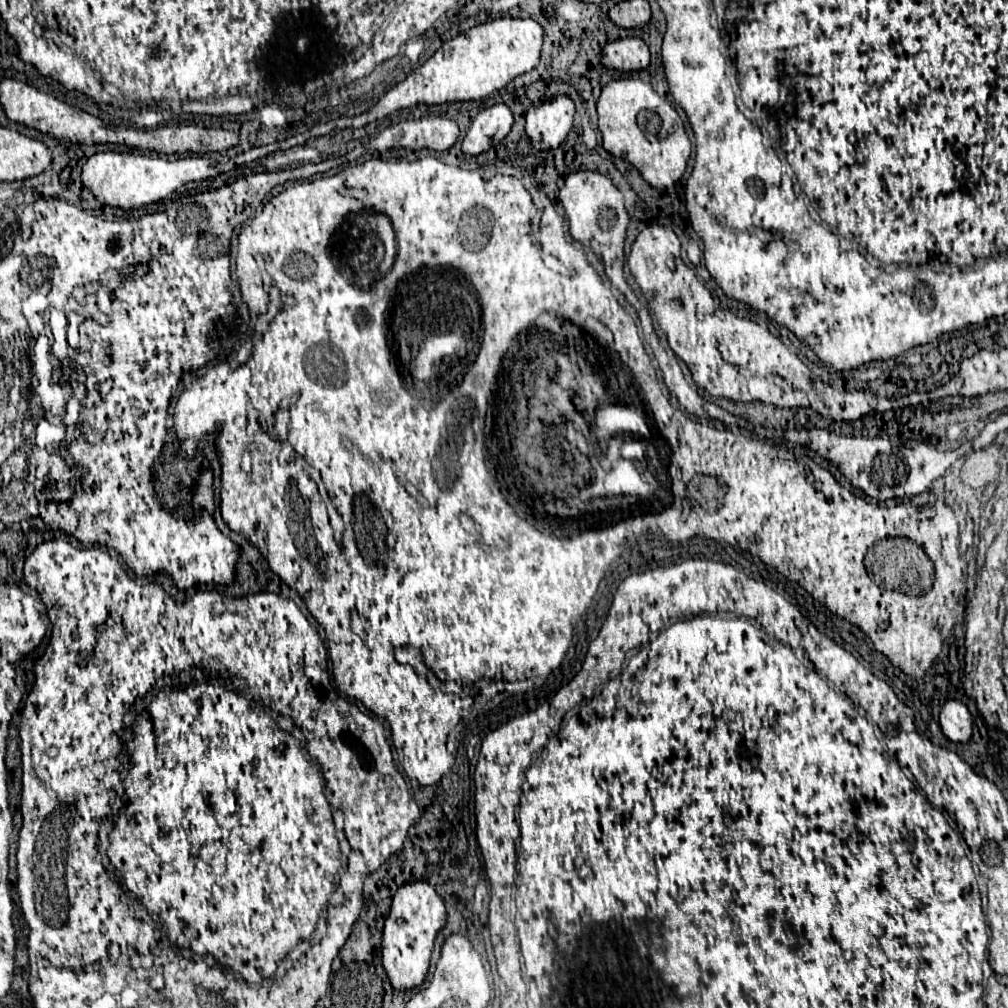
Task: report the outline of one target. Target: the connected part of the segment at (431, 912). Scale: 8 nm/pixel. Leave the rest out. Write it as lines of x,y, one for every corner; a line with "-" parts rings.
408,883
396,891
382,939
382,963
394,989
406,991
424,983
430,969
434,939
444,929
446,917
448,913
444,901
428,883

